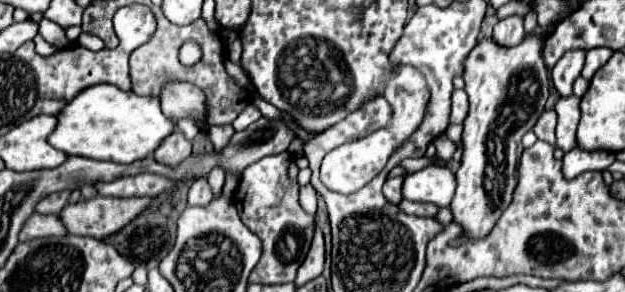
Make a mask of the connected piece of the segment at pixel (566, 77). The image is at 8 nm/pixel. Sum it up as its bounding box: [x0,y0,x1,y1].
[552,50,586,98]

